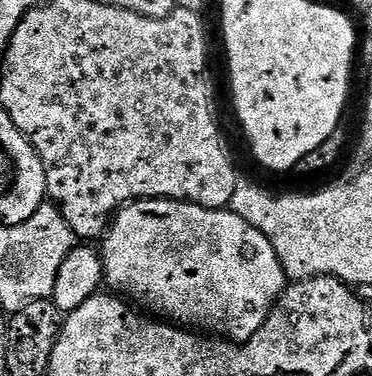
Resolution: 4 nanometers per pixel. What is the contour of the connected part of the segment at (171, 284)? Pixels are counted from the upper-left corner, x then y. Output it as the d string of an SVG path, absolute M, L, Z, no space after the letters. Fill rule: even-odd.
M135 200L127 204L125 208L119 208L114 213L105 236L101 237L100 251L104 266L104 284L107 289L129 298L135 305L143 304L138 306L163 321L173 322L187 330L197 330L202 334L213 334L215 337L236 344L246 344L252 338L252 334L256 334L256 330L264 326L268 314L274 309L274 303L282 297L282 292L288 283L286 271L280 266L280 258L276 258L276 250L272 242L268 242L268 238L264 238L264 234L260 234L256 226L244 222L244 218L240 218L235 212L226 208L205 208L183 200Z

